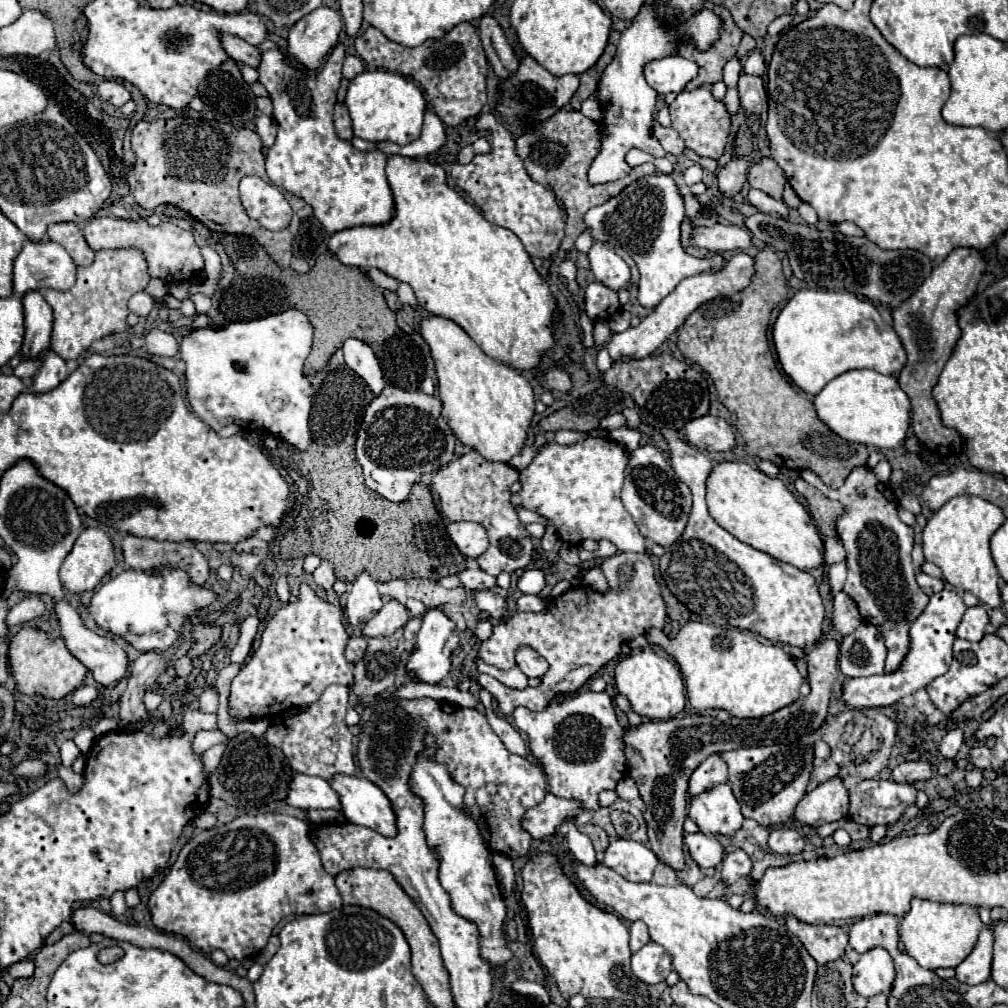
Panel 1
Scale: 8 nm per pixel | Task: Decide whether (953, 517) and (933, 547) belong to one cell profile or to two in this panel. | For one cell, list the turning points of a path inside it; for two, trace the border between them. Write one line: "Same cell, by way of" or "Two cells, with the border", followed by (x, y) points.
Same cell, by way of (943, 535)

